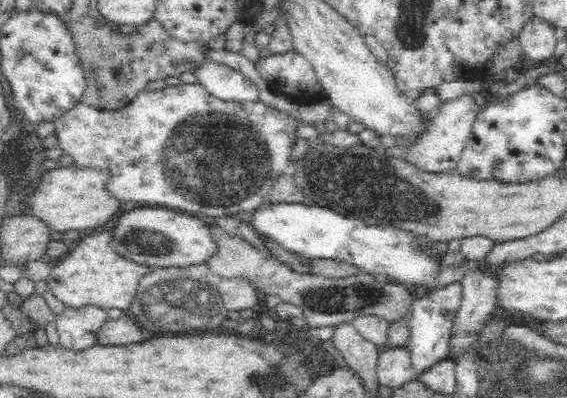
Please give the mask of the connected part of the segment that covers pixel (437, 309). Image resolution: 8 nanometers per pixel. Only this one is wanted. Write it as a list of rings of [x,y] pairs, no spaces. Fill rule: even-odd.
[[[456,281],[439,289],[432,288],[412,303],[412,316],[408,320],[411,335],[407,345],[415,378],[448,356],[452,324],[460,306],[460,294],[460,283]]]

